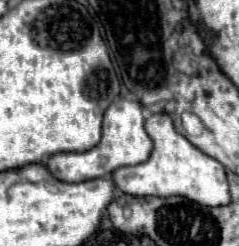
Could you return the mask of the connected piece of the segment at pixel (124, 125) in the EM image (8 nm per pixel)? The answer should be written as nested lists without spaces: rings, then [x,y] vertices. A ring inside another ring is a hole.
[[[120,98],[112,102],[104,114],[100,144],[96,144],[88,152],[54,154],[46,162],[46,166],[62,182],[82,182],[82,180],[92,180],[92,178],[110,178],[112,172],[120,166],[132,166],[132,164],[146,162],[150,158],[150,152],[152,152],[152,140],[144,128],[144,116],[142,116],[140,102]]]

